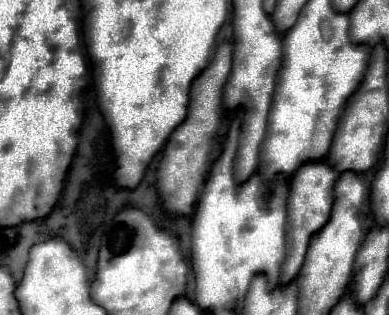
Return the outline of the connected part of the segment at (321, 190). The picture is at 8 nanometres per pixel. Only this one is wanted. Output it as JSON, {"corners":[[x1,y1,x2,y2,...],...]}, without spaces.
{"corners":[[325,162,303,164,291,178,289,196,287,196,287,256,281,266,281,286,283,282,293,282,297,272,303,266,303,258,307,254,307,246,311,238,323,228,327,222,327,214,331,214,331,206,335,202,335,182,337,172]]}

